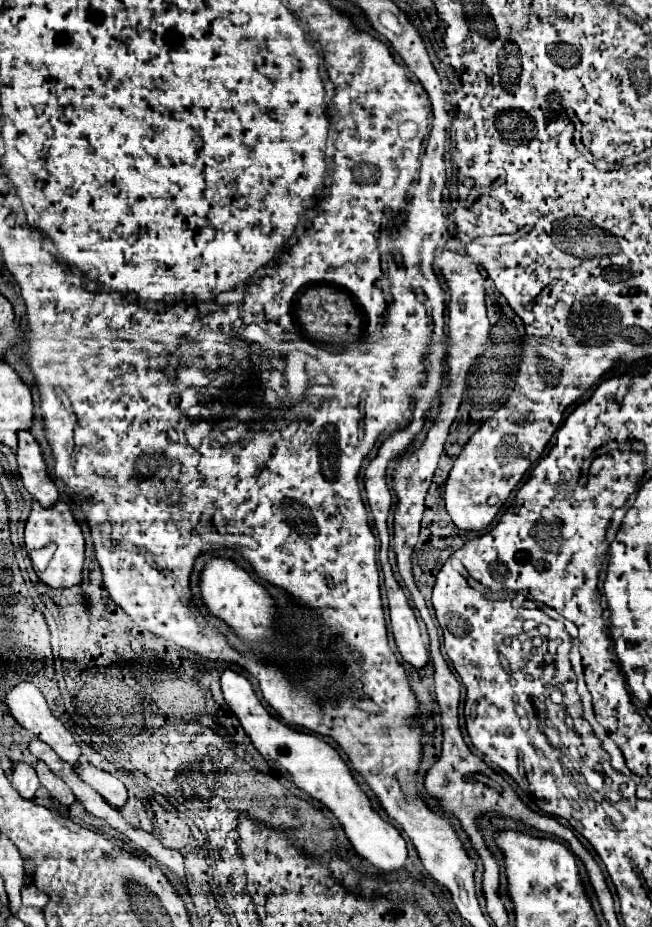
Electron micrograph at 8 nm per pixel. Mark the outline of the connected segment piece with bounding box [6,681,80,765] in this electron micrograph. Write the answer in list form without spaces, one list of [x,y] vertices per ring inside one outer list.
[[[20,681],[20,683],[6,695],[6,705],[8,705],[8,709],[10,709],[10,715],[18,721],[18,725],[22,725],[24,729],[32,731],[32,733],[34,733],[38,739],[42,739],[44,743],[48,743],[48,745],[56,751],[56,755],[58,755],[60,759],[68,761],[70,765],[76,765],[76,763],[78,763],[78,757],[80,757],[80,747],[78,747],[78,743],[74,741],[74,737],[72,737],[72,733],[66,729],[66,725],[60,723],[60,721],[54,717],[54,713],[50,711],[50,707],[48,707],[44,695],[40,693],[40,689],[38,689],[32,681]]]

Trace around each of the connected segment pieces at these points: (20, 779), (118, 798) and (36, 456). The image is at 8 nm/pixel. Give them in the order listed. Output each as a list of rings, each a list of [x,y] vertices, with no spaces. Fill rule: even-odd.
[[[16,761],[14,771],[12,771],[12,785],[16,787],[16,791],[22,797],[32,799],[36,789],[38,789],[38,785],[40,785],[34,767],[30,763],[26,763],[26,761]]]
[[[78,763],[74,767],[74,771],[86,785],[90,785],[94,791],[98,791],[112,807],[122,807],[126,803],[128,793],[126,793],[126,787],[120,779],[116,779],[110,773],[100,771],[88,763]]]
[[[28,431],[18,433],[16,461],[18,461],[20,479],[22,479],[24,487],[28,489],[28,493],[42,507],[54,505],[58,501],[58,489],[56,489],[56,485],[52,483],[52,479],[46,471],[42,451],[40,451],[38,443],[34,441],[34,437]]]

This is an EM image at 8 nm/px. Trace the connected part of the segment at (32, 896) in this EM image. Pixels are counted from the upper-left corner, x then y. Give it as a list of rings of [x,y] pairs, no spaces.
[[[24,885],[22,887],[22,903],[42,909],[46,905],[46,893],[40,893],[40,889],[36,889],[34,885]]]

